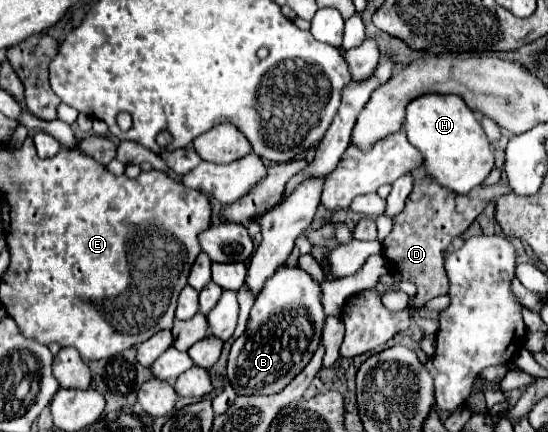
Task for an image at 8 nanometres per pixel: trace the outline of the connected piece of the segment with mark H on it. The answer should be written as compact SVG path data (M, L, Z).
M422 95L408 103L404 133L422 153L424 175L454 193L468 193L484 183L494 169L492 145L474 111L458 95Z

